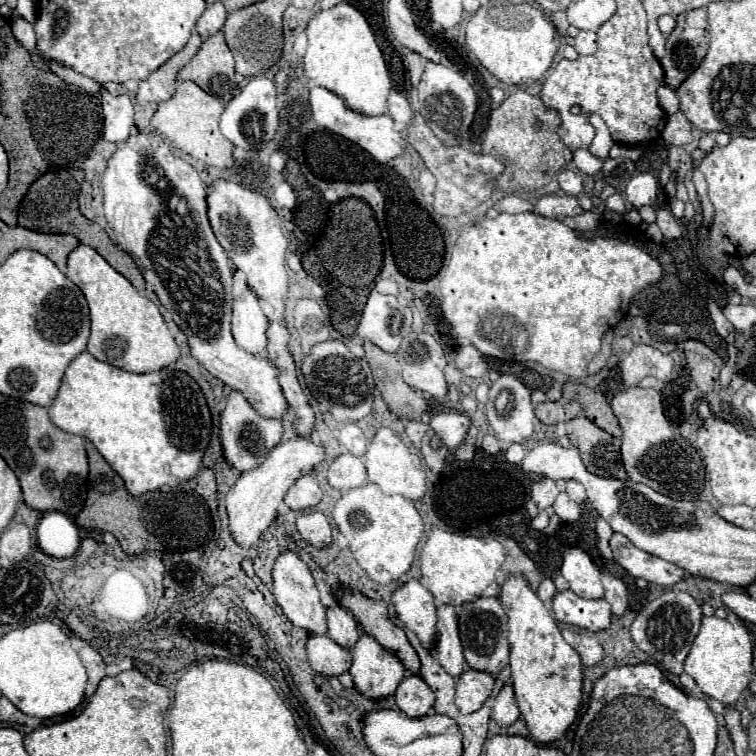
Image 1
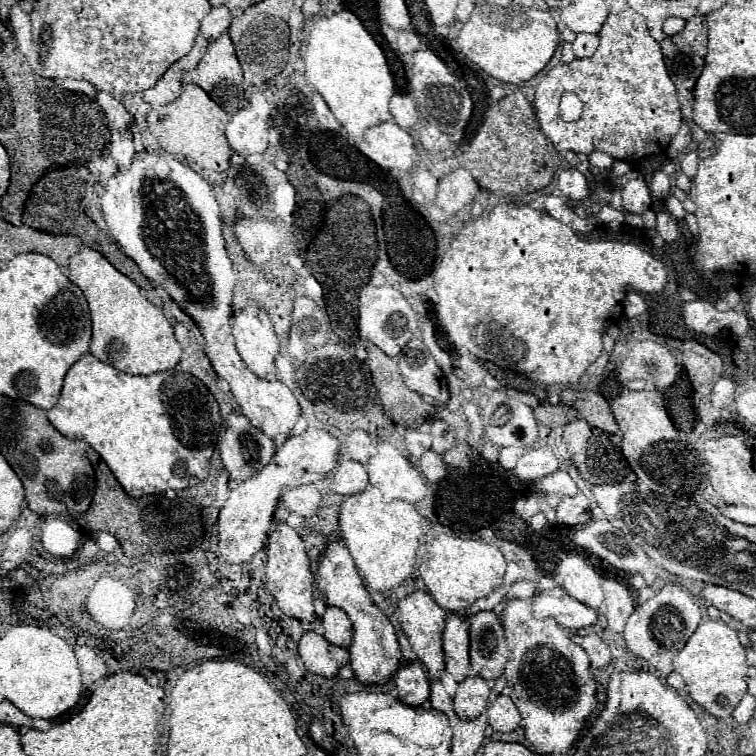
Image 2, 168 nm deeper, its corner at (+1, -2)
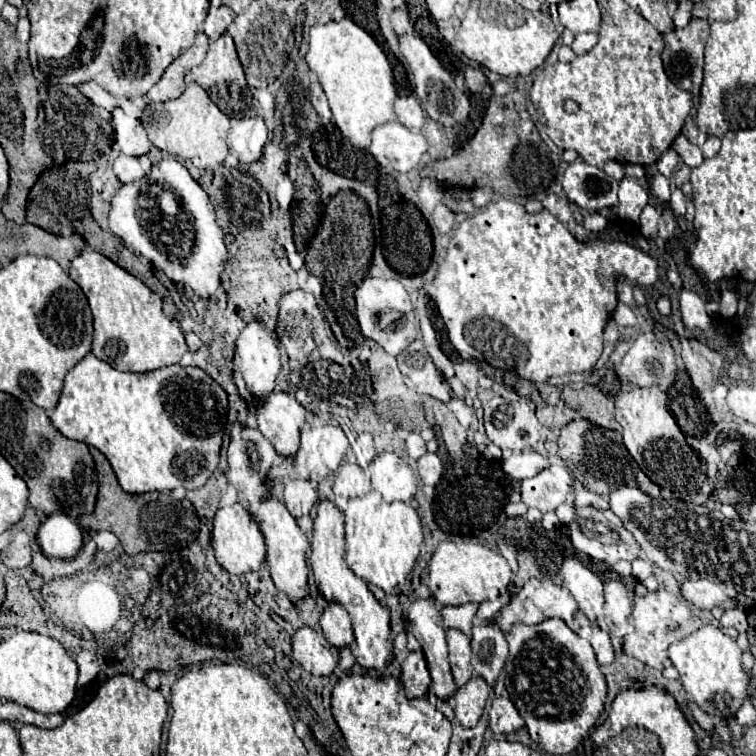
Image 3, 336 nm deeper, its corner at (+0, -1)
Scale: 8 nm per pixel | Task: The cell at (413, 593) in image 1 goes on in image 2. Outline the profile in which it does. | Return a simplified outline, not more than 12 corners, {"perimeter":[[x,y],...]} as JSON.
{"perimeter":[[428,592],[400,600],[396,618],[430,678],[444,672],[446,612]]}

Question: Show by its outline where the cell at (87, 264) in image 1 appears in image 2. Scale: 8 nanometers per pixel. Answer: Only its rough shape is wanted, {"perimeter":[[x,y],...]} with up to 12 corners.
{"perimeter":[[102,254],[68,278],[92,314],[92,356],[128,374],[176,368],[164,314]]}

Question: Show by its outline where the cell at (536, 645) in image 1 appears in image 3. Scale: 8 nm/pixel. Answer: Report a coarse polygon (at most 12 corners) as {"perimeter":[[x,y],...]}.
{"perimeter":[[561,619],[511,629],[505,687],[533,743],[571,753],[607,697]]}

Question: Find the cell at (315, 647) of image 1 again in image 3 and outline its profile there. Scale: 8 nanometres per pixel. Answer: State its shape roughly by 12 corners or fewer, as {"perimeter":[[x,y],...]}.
{"perimeter":[[309,627],[293,635],[293,657],[331,675],[339,651]]}

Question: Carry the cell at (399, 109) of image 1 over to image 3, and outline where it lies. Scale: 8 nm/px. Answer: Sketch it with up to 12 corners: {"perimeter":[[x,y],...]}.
{"perimeter":[[415,95],[395,101],[399,123],[419,131],[427,121]]}

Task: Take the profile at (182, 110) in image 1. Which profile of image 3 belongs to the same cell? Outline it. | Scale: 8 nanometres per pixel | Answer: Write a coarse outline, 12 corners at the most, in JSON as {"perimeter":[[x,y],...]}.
{"perimeter":[[197,83],[148,104],[141,123],[155,147],[219,167],[229,117]]}

